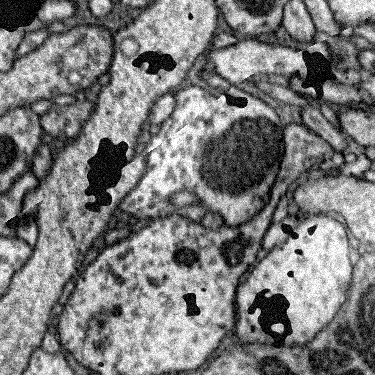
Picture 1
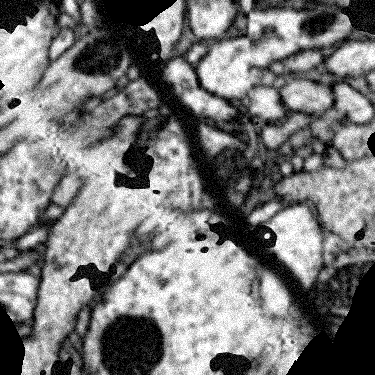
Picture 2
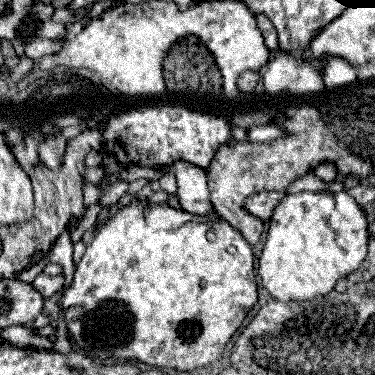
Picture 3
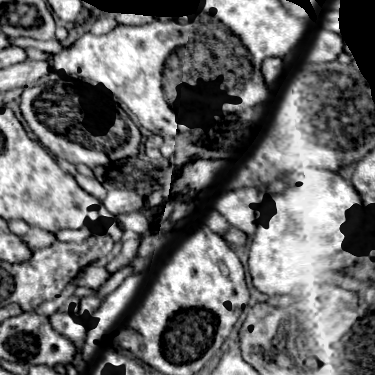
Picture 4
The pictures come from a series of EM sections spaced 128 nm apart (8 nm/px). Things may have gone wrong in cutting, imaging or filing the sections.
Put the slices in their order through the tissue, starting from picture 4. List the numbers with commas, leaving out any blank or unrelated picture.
4, 3, 2, 1

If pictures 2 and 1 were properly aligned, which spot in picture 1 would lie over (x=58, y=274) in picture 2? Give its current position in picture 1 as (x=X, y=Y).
(x=46, y=245)

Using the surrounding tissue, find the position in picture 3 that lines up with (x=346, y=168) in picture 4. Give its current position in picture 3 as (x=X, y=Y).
(x=368, y=188)

